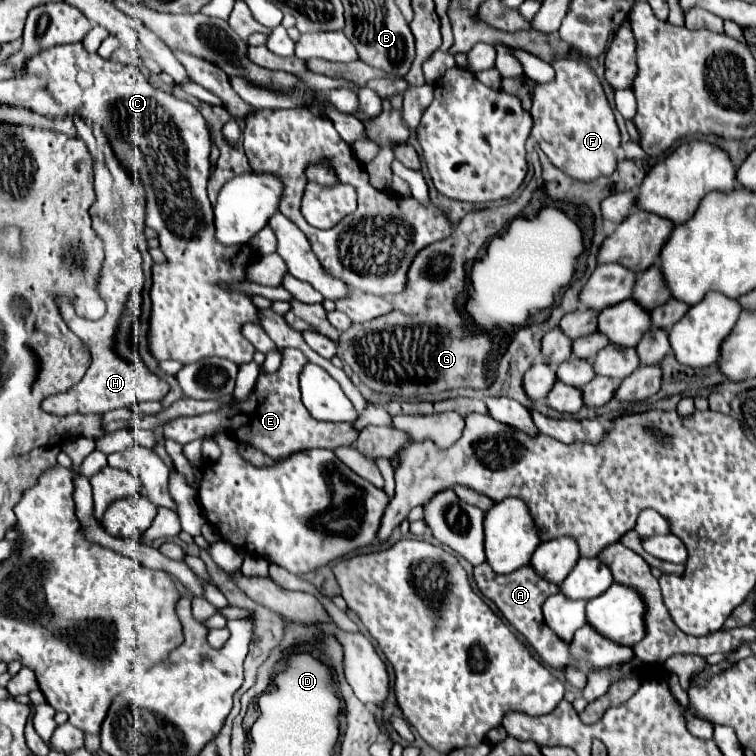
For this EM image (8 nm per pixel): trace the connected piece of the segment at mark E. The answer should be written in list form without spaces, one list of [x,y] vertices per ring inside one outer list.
[[[286,348],[282,354],[284,356],[282,356],[280,368],[272,374],[262,370],[260,378],[256,380],[254,390],[248,394],[246,400],[232,398],[228,404],[220,406],[214,412],[174,418],[164,424],[164,436],[180,444],[188,444],[192,440],[200,440],[200,438],[212,436],[218,430],[224,430],[232,438],[238,438],[240,442],[248,442],[272,458],[282,458],[292,452],[300,452],[308,448],[336,450],[338,446],[354,446],[360,432],[352,426],[352,422],[344,422],[344,424],[318,422],[310,416],[306,406],[302,406],[302,398],[298,390],[298,376],[304,364],[308,362],[306,356],[296,348]]]

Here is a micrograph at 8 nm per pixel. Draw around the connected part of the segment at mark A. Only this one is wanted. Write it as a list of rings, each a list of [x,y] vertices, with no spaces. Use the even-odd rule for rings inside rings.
[[[486,562],[474,568],[474,578],[476,578],[476,584],[482,590],[482,594],[500,608],[504,618],[528,640],[528,644],[538,652],[538,656],[548,666],[564,668],[564,666],[574,664],[568,656],[568,646],[558,636],[554,636],[554,632],[550,628],[546,628],[544,618],[542,618],[542,604],[548,596],[558,592],[556,584],[546,582],[536,572],[514,572],[510,576],[502,576],[502,582],[496,586],[496,574],[494,574],[494,570],[490,570],[490,566]]]

